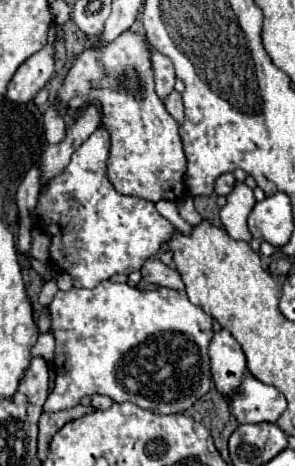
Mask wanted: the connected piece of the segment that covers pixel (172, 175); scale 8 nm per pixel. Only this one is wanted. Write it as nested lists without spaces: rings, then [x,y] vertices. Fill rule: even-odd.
[[[127,30],[101,50],[87,48],[77,56],[57,96],[63,104],[63,114],[69,107],[81,110],[88,102],[101,106],[103,128],[111,136],[107,178],[119,194],[149,202],[171,200],[175,204],[189,194],[185,184],[187,158],[179,138],[179,124],[155,92],[149,42],[145,36]],[[85,96],[89,100],[85,101]]]

